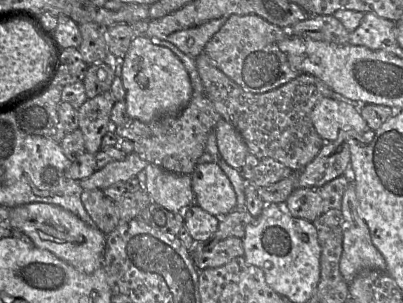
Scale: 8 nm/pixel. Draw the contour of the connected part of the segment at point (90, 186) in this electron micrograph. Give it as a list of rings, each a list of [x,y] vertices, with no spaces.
[[[136,153],[127,154],[123,160],[108,163],[96,170],[90,177],[80,180],[79,184],[84,190],[104,190],[117,182],[126,182],[136,177],[147,164],[148,162]]]

